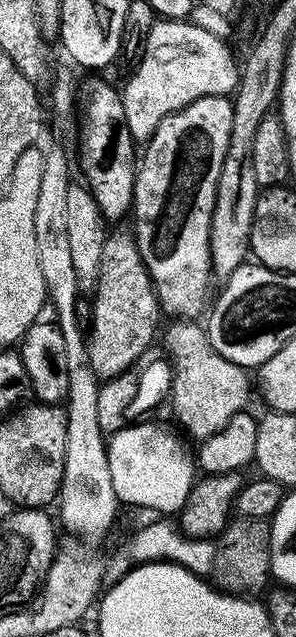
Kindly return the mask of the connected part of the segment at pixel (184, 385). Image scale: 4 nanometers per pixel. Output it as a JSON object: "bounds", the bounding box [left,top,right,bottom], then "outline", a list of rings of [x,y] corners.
{"bounds":[167,320,251,440],"outline":[[[175,320],[172,323],[172,326],[167,330],[167,354],[171,357],[171,370],[175,373],[171,378],[171,410],[175,413],[176,420],[183,425],[185,433],[192,434],[195,440],[202,440],[213,436],[215,432],[221,432],[221,428],[225,428],[225,424],[229,424],[229,420],[233,420],[233,416],[242,414],[248,409],[247,397],[251,394],[251,382],[247,379],[248,371],[244,367],[233,364],[233,360],[225,360],[225,356],[221,356],[221,352],[217,352],[217,348],[213,348],[213,344],[207,338],[207,331],[202,325],[191,320]]]}

